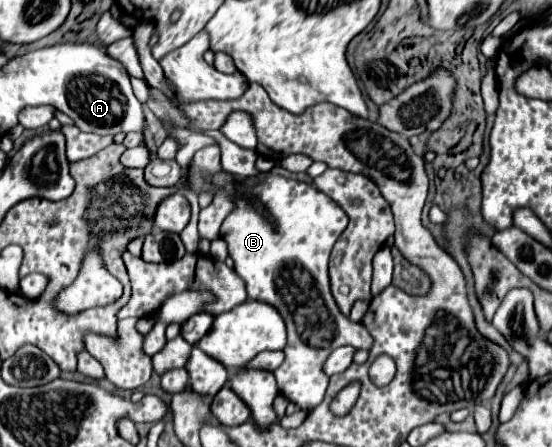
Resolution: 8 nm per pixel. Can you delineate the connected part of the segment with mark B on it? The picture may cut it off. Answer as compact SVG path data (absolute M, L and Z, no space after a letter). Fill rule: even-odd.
M259 173L251 187L245 181L237 181L233 183L233 189L235 189L235 195L233 195L235 207L221 225L221 239L229 247L229 255L235 261L235 271L247 285L249 299L273 305L283 317L287 325L287 345L283 349L285 361L275 371L277 385L279 385L279 391L289 401L293 401L305 413L309 413L325 397L329 377L323 373L323 363L331 355L331 351L343 345L351 345L355 349L369 349L373 343L369 331L361 323L353 323L339 311L339 307L333 301L331 289L329 289L329 275L327 275L329 255L331 255L335 241L345 231L349 217L337 207L333 199L323 195L313 185L297 181L297 179L287 179L277 173ZM251 197L255 197L257 203L261 203L263 209L275 219L273 223L267 221L267 217L259 209L253 207L253 203L249 201Z

